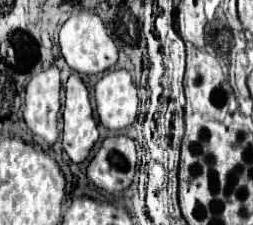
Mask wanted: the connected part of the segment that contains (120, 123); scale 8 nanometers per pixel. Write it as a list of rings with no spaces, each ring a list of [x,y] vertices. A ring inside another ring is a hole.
[[[128,69],[104,73],[104,77],[94,87],[94,99],[100,123],[110,131],[120,131],[132,125],[138,115],[138,89]],[[116,115],[120,115],[118,121]]]

